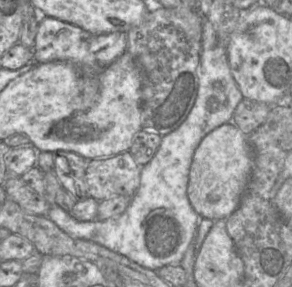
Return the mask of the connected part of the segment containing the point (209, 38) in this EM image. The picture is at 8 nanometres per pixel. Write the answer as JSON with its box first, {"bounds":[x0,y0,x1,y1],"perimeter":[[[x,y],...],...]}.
{"bounds":[47,19,243,271],"perimeter":[[[206,19],[202,24],[197,77],[198,89],[193,107],[180,126],[162,136],[153,158],[141,167],[139,187],[122,214],[105,220],[80,221],[52,202],[47,217],[69,236],[98,243],[144,268],[157,271],[165,265],[180,265],[195,237],[200,217],[187,196],[193,154],[209,132],[232,122],[234,110],[243,99],[230,71],[226,47],[218,41],[212,24]]]}

